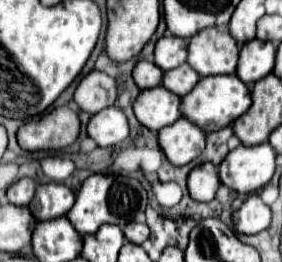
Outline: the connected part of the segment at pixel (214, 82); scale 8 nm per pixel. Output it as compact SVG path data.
M218 74L218 76L200 78L194 92L190 92L190 96L182 96L182 116L194 122L198 128L202 128L202 132L206 134L230 126L236 118L246 114L250 106L252 106L250 90L234 74Z

